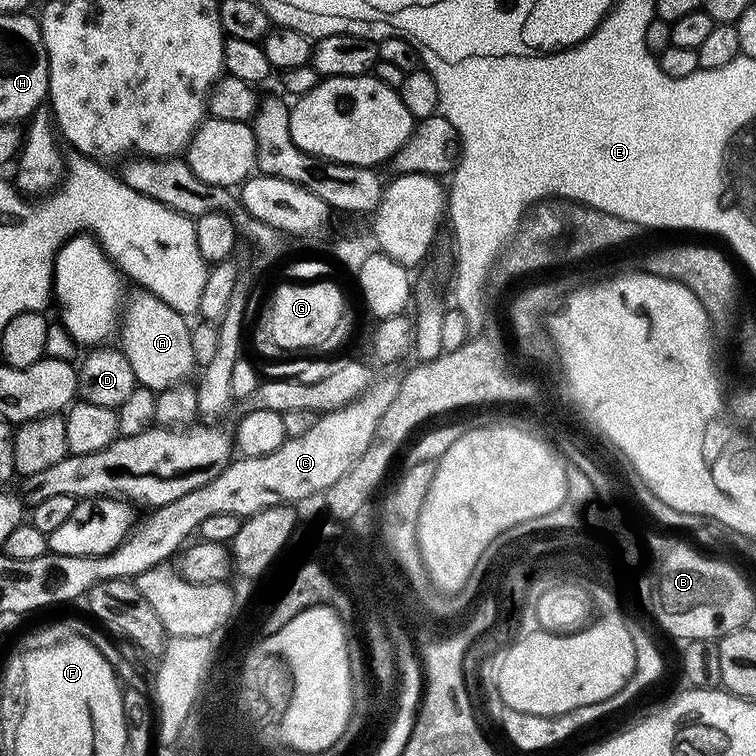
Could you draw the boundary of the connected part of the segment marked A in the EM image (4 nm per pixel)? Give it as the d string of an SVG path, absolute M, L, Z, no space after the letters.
M136 291L123 305L122 319L118 325L118 344L134 370L139 387L149 388L157 394L167 392L177 384L185 383L188 375L197 371L192 329L189 321L184 321L187 320L185 313L166 306L166 302L148 291Z

